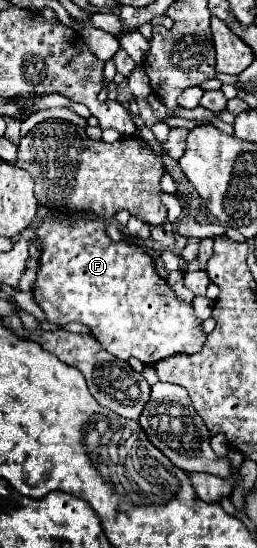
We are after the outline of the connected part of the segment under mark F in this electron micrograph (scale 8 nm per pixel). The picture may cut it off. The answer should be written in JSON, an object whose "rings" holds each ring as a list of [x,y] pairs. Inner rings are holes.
{"rings":[[[59,213],[52,218],[44,218],[38,226],[36,226],[36,238],[40,242],[40,268],[38,268],[38,274],[36,274],[36,282],[34,282],[34,288],[32,288],[32,294],[34,294],[34,300],[36,304],[42,308],[42,312],[46,314],[46,322],[50,324],[56,324],[56,326],[66,326],[68,322],[82,322],[84,326],[90,328],[90,334],[102,344],[102,348],[106,348],[112,356],[120,358],[120,360],[128,360],[128,358],[138,358],[142,364],[156,364],[158,360],[164,360],[168,356],[174,356],[174,354],[196,354],[200,352],[202,344],[206,342],[206,332],[202,330],[202,322],[196,318],[194,314],[194,308],[192,304],[188,302],[182,302],[176,298],[174,290],[166,284],[164,278],[160,278],[156,274],[156,266],[154,266],[154,258],[140,246],[136,244],[130,244],[126,240],[120,240],[120,242],[114,242],[108,234],[106,234],[106,228],[104,228],[104,222],[96,220],[96,218],[90,218],[90,216],[78,216],[76,220],[71,220],[70,215],[65,213]]]}

